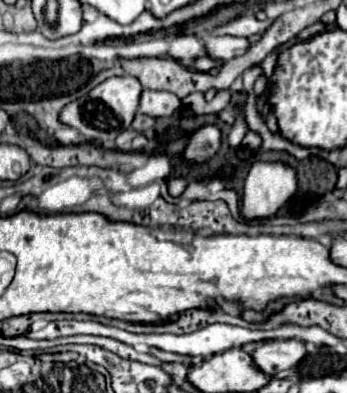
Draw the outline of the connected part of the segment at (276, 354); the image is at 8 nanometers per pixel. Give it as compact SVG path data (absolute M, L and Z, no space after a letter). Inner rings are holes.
M265 340L259 348L253 350L253 364L267 374L273 376L279 370L295 368L303 358L307 350L305 344L299 340Z

